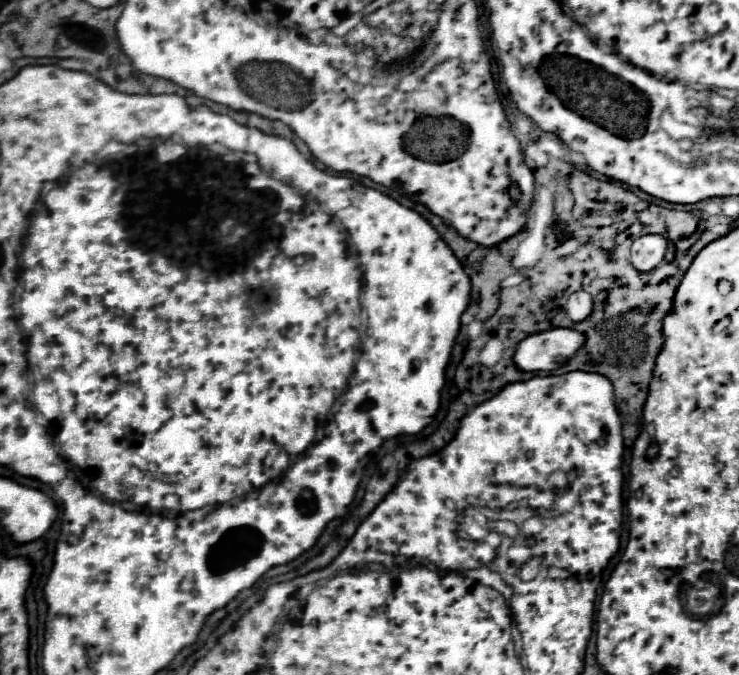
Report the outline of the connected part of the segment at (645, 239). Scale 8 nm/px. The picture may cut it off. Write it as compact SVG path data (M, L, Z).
M647 234L633 242L631 264L639 272L649 272L663 262L667 252L667 240L659 234Z

